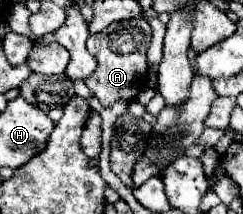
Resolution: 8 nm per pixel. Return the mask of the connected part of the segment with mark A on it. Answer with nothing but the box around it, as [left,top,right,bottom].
[84,18,152,106]

